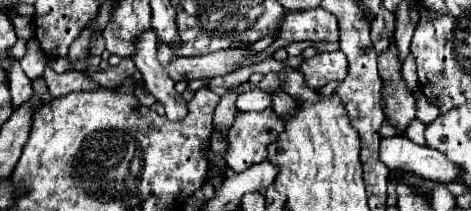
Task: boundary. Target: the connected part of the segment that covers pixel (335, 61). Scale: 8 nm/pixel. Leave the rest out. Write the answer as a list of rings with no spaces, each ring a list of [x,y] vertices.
[[[320,52],[314,58],[304,60],[300,72],[306,76],[306,82],[312,90],[320,90],[324,84],[332,80],[346,78],[346,56],[338,52]]]

